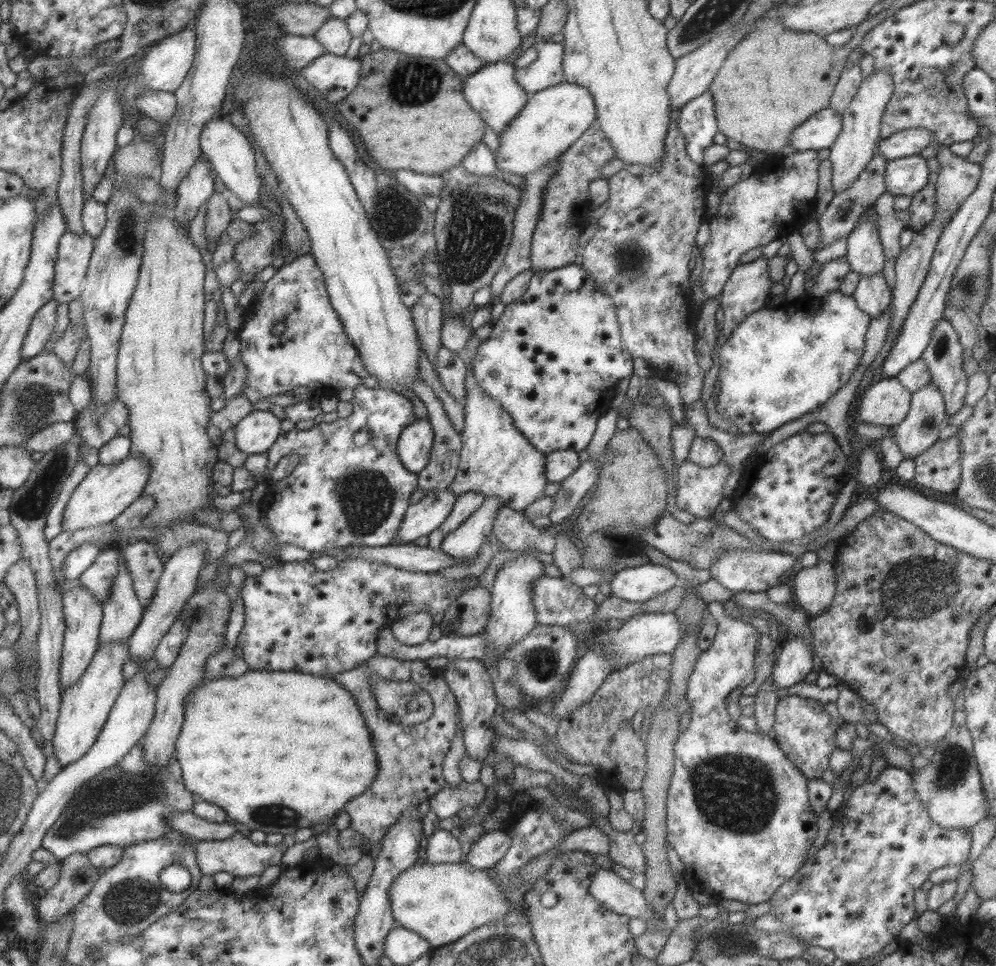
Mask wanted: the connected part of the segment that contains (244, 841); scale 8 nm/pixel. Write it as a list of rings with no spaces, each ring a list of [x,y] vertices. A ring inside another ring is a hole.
[[[241,833],[233,834],[225,840],[195,840],[194,853],[196,864],[202,874],[213,875],[216,872],[228,872],[234,877],[259,876],[267,866],[281,865],[281,856],[287,850],[285,843],[269,845],[253,844]]]

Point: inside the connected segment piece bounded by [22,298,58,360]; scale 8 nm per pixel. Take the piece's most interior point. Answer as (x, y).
(41, 328)

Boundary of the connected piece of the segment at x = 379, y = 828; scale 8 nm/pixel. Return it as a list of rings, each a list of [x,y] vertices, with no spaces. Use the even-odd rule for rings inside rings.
[[[381,651],[379,654],[369,658],[369,660],[367,660],[367,663],[361,663],[361,665],[353,668],[352,670],[345,670],[344,672],[337,672],[335,674],[329,674],[327,676],[331,681],[335,681],[337,684],[339,684],[339,686],[342,686],[345,690],[348,690],[350,692],[350,695],[353,697],[355,704],[357,705],[358,711],[360,712],[360,714],[363,715],[365,726],[367,727],[368,733],[370,734],[372,749],[375,753],[376,773],[374,779],[371,781],[371,784],[369,784],[366,789],[363,789],[363,792],[360,792],[359,795],[351,797],[351,800],[349,800],[349,802],[346,802],[345,806],[343,806],[343,811],[350,816],[351,821],[349,828],[353,829],[355,834],[359,833],[364,840],[364,846],[359,846],[363,848],[364,852],[368,852],[370,848],[373,848],[376,843],[379,843],[382,840],[382,837],[384,836],[386,830],[394,822],[396,822],[396,820],[401,816],[401,813],[403,813],[403,811],[411,807],[415,807],[415,805],[419,805],[420,802],[423,802],[424,800],[428,800],[430,796],[433,796],[433,794],[439,792],[439,790],[441,790],[446,785],[445,781],[443,781],[443,775],[441,775],[441,764],[443,764],[443,760],[445,760],[445,754],[447,754],[447,751],[449,750],[449,744],[451,744],[451,740],[453,740],[453,738],[455,738],[455,734],[457,734],[458,716],[456,715],[456,710],[458,710],[458,708],[456,707],[456,698],[454,697],[454,694],[449,690],[449,685],[445,682],[441,674],[442,669],[430,670],[430,668],[422,660],[400,661],[395,658],[387,657],[385,653]],[[369,676],[377,676],[377,678],[383,678],[383,680],[388,679],[389,681],[411,681],[417,683],[419,686],[422,686],[423,690],[427,694],[429,694],[430,699],[432,700],[432,715],[427,720],[424,720],[422,723],[407,726],[387,722],[385,715],[382,713],[382,710],[380,708],[377,708],[377,705],[373,700],[372,694],[370,693],[370,684],[368,684],[367,681],[367,678],[369,678]]]

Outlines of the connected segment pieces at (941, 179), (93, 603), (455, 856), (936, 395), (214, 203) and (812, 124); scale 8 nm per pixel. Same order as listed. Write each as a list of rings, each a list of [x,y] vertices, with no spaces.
[[[937,144],[938,151],[934,156],[938,162],[938,173],[935,184],[935,210],[933,219],[942,220],[942,228],[950,216],[958,209],[977,187],[980,173],[978,166],[971,164],[966,158],[956,157],[947,145]]]
[[[77,584],[62,594],[62,608],[64,637],[59,657],[59,686],[61,693],[73,685],[90,664],[90,660],[98,648],[98,630],[102,621],[101,603],[93,599],[85,591],[85,588]]]
[[[436,828],[427,837],[425,846],[426,861],[428,863],[459,863],[461,849],[458,838],[449,831]]]
[[[932,382],[917,392],[913,392],[910,398],[910,407],[905,413],[904,419],[892,427],[892,437],[895,439],[897,448],[902,452],[903,458],[914,459],[923,454],[938,439],[939,430],[946,426],[943,421],[945,417],[944,400]]]
[[[214,193],[206,202],[204,214],[204,237],[207,240],[207,250],[212,252],[215,241],[223,234],[223,230],[232,221],[232,212],[227,205],[225,193]]]
[[[827,106],[811,114],[789,134],[788,145],[793,150],[814,150],[829,148],[841,132],[842,117],[835,115]]]

